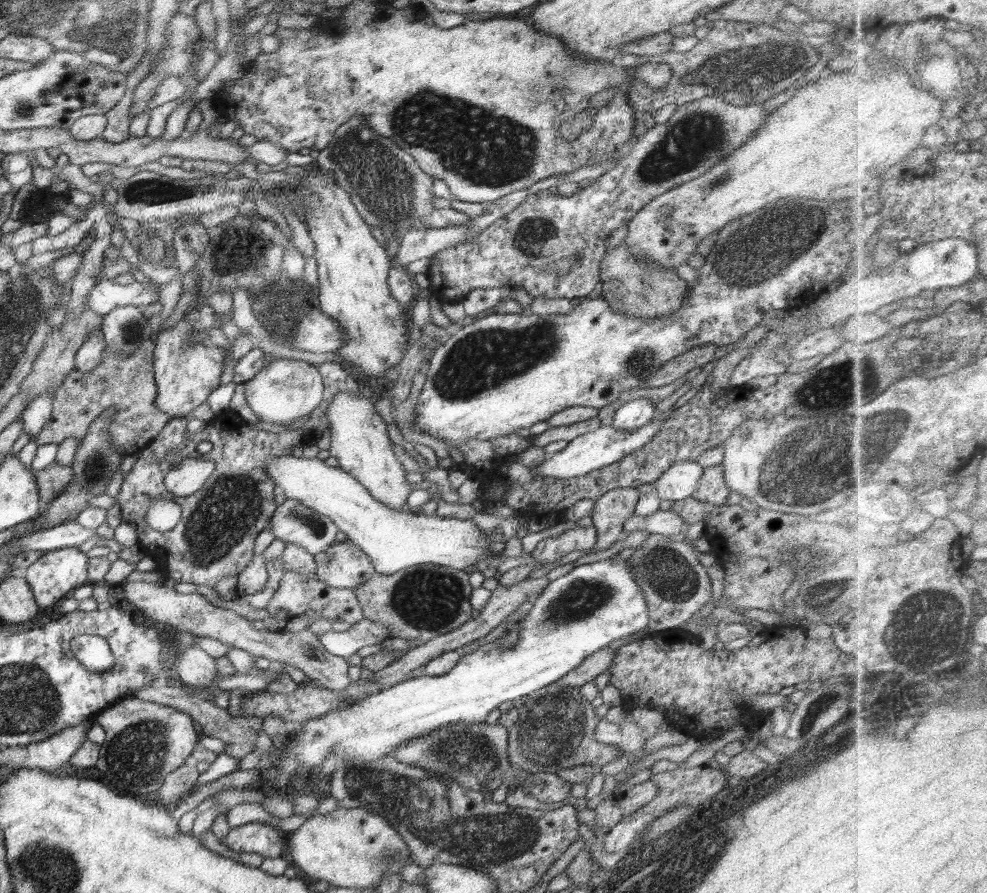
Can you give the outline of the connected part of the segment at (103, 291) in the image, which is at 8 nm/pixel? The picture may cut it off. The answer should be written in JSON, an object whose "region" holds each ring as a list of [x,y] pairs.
{"region":[[[113,279],[98,281],[87,297],[87,304],[94,312],[104,316],[121,307],[149,305],[158,299],[160,285],[134,281],[127,285],[116,284]]]}

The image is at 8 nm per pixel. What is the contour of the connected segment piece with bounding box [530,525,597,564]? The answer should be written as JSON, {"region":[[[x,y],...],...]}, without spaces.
{"region":[[[593,525],[585,528],[576,526],[556,538],[542,540],[530,557],[544,564],[554,563],[574,551],[592,551],[592,548],[596,547],[596,542],[597,533]]]}

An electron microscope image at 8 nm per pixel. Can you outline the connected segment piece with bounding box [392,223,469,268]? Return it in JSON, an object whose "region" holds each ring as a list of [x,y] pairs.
{"region":[[[469,224],[447,226],[439,229],[410,229],[399,244],[399,251],[392,258],[392,266],[400,265],[405,267],[410,262],[431,258],[441,250],[459,245],[467,237]]]}

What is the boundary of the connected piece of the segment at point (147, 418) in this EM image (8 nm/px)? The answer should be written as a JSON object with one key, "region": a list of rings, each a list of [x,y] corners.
{"region":[[[154,340],[143,342],[132,354],[112,352],[107,346],[103,350],[103,361],[90,372],[73,369],[55,390],[52,410],[48,422],[34,438],[40,444],[62,444],[64,439],[76,437],[79,444],[95,421],[110,407],[116,407],[116,414],[107,430],[107,437],[113,440],[117,449],[126,456],[138,454],[170,421],[169,416],[155,404],[157,388],[154,380]]]}

